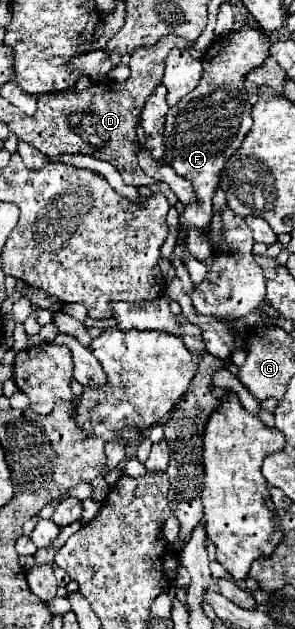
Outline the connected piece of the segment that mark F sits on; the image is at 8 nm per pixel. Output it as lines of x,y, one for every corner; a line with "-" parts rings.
249,25
215,39
203,56
203,79
191,93
171,107
165,117
163,135
169,139
169,165
195,187
197,197
197,203
187,203
179,215
179,225
185,229
205,229
211,223
211,199
219,187
221,171
227,159
231,159
241,147
253,125
251,103
247,101
247,91
243,87
245,73
265,61
269,45
269,37

